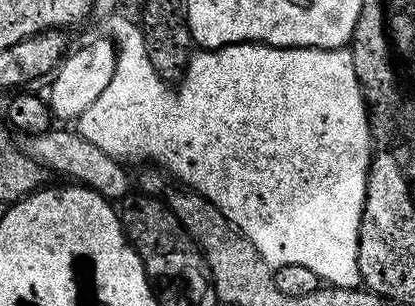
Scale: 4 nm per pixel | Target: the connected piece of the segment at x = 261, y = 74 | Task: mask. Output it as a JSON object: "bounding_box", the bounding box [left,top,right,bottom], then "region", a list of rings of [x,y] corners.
{"bounding_box":[77,16,373,290],"region":[[[112,16],[105,22],[105,26],[111,29],[109,34],[117,47],[117,64],[113,68],[113,78],[106,85],[105,92],[101,92],[101,96],[97,96],[97,100],[93,100],[93,104],[89,104],[89,108],[85,108],[85,112],[77,120],[77,133],[85,140],[89,140],[89,144],[97,144],[101,152],[114,158],[136,158],[139,162],[148,158],[151,161],[148,163],[154,164],[160,171],[168,175],[171,173],[176,183],[205,196],[255,245],[257,252],[272,268],[285,264],[301,264],[301,268],[309,268],[309,272],[313,272],[324,283],[350,290],[356,289],[361,282],[359,229],[367,195],[367,173],[371,171],[373,135],[371,119],[367,117],[367,103],[363,100],[363,89],[359,87],[350,49],[281,48],[265,46],[258,42],[238,42],[232,46],[222,46],[219,50],[200,49],[192,53],[191,59],[187,62],[187,69],[178,83],[179,91],[174,94],[171,91],[174,89],[159,77],[153,64],[149,64],[142,25],[138,21],[130,22],[127,18],[119,17]]]}

